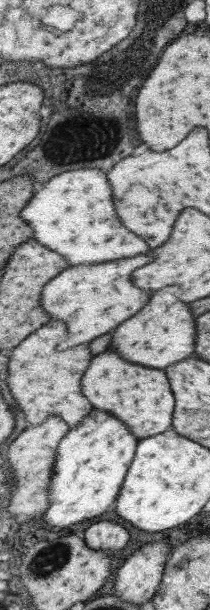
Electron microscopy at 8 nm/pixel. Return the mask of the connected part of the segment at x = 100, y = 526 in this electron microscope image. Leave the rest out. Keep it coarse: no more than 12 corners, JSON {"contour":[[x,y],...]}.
{"contour":[[100,520],[84,529],[90,549],[120,551],[130,535],[112,521]]}

